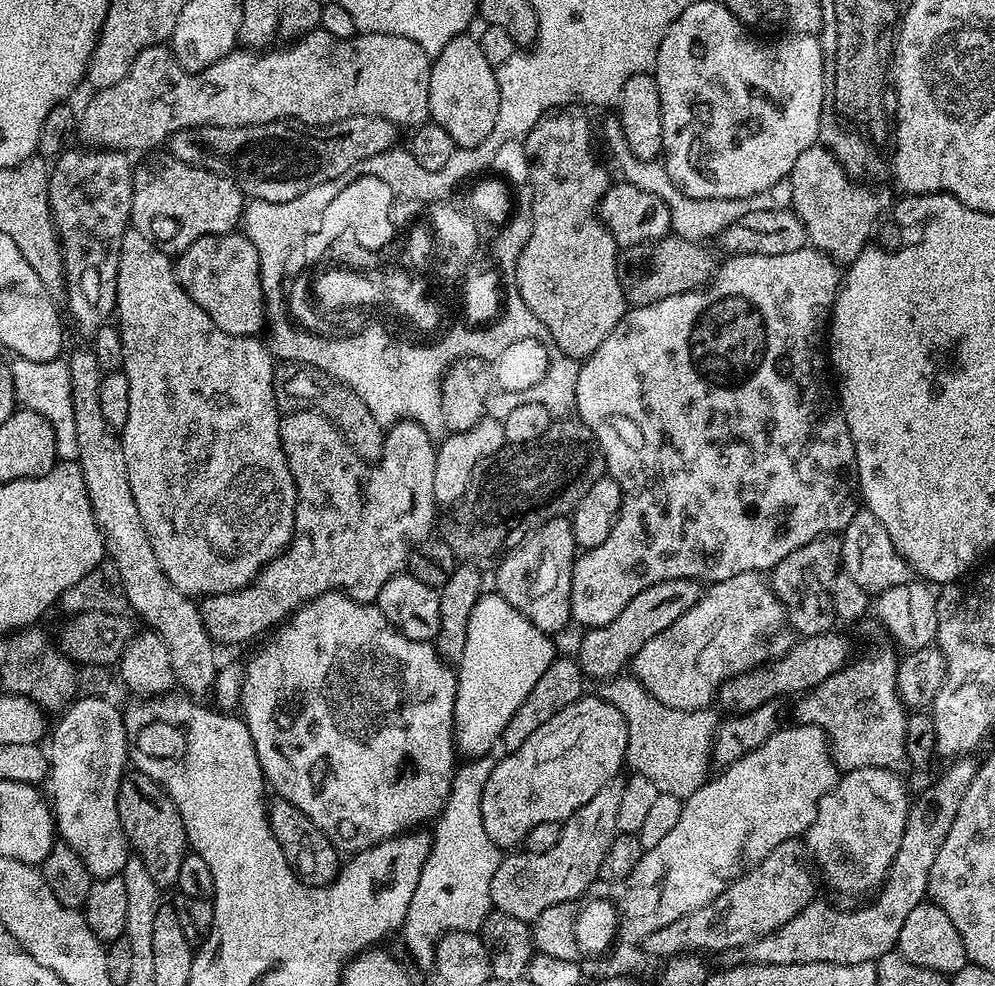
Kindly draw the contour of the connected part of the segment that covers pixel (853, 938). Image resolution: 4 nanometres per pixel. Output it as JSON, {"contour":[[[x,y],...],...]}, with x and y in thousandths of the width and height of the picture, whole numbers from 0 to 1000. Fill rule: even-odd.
{"contour":[[[961,769],[949,784],[946,785],[938,799],[933,799],[925,808],[916,812],[911,830],[911,842],[907,846],[907,858],[903,862],[901,872],[892,883],[892,890],[884,898],[881,913],[873,912],[869,921],[835,921],[825,911],[817,912],[790,939],[781,945],[770,947],[748,961],[735,961],[727,967],[726,974],[732,980],[743,978],[773,978],[774,980],[802,980],[803,978],[874,978],[886,972],[886,968],[897,965],[903,955],[903,947],[907,947],[907,938],[919,919],[930,916],[933,909],[933,891],[935,881],[939,878],[939,870],[943,870],[943,862],[947,862],[947,854],[951,854],[951,846],[959,838],[959,830],[963,826],[963,817],[967,817],[967,809],[971,809],[971,801],[975,801],[975,793],[981,788],[982,772],[977,769]]]}

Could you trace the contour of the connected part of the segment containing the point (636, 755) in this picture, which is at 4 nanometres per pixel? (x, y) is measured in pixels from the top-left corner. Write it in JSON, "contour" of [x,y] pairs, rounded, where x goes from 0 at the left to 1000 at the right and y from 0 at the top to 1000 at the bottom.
{"contour":[[[624,684],[604,693],[602,698],[603,709],[612,710],[623,721],[625,728],[629,728],[629,736],[631,737],[631,756],[629,757],[631,770],[629,775],[632,780],[635,778],[634,782],[638,786],[653,789],[653,793],[657,793],[657,797],[663,803],[671,802],[678,807],[686,805],[690,808],[708,796],[708,792],[714,787],[712,775],[717,774],[716,749],[720,746],[722,737],[722,729],[720,730],[715,717],[703,718],[699,722],[686,722],[685,720],[677,720],[673,716],[665,716],[665,712],[661,712],[661,708],[654,706],[634,684]]]}

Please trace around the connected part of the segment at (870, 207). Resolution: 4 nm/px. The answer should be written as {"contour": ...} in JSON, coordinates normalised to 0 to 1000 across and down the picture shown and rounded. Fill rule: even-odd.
{"contour":[[[827,148],[811,150],[802,156],[796,173],[791,180],[796,190],[795,214],[812,234],[815,251],[831,256],[841,266],[855,266],[873,251],[876,234],[892,207],[892,195],[888,189],[873,189],[854,182],[840,157]]]}

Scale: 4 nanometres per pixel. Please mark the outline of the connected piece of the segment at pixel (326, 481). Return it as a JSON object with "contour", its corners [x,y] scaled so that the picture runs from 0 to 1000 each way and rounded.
{"contour":[[[317,416],[288,419],[281,427],[281,447],[289,461],[297,494],[297,543],[289,557],[269,571],[252,592],[234,600],[206,604],[200,610],[201,626],[209,646],[221,655],[245,653],[256,645],[272,642],[293,622],[326,600],[341,598],[349,600],[353,609],[365,613],[377,611],[384,594],[407,579],[414,557],[435,543],[434,530],[440,518],[436,505],[439,451],[419,426],[402,426],[389,435],[386,460],[378,470],[365,467],[348,449],[346,441]]]}

